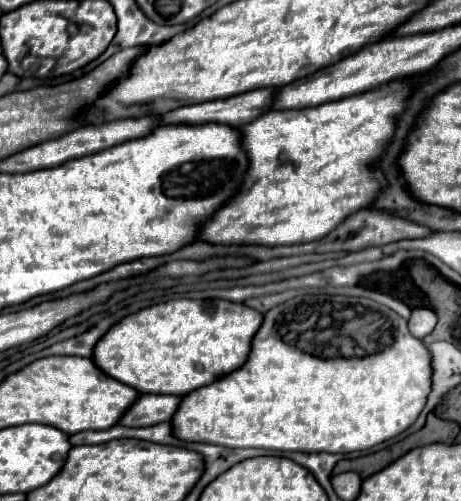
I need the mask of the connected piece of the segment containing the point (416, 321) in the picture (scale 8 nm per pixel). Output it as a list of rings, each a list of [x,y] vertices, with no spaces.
[[[415,308],[411,310],[411,318],[409,318],[409,332],[415,338],[423,338],[427,336],[437,324],[437,316],[433,310],[429,308]]]

